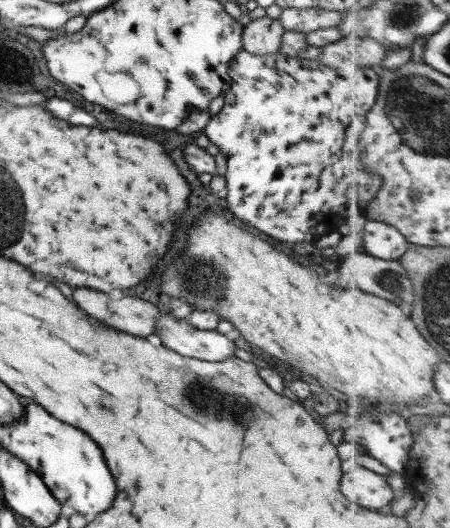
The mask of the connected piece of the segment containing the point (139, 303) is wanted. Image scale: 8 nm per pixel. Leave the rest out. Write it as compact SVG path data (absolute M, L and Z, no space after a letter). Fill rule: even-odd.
M77 288L71 298L76 306L83 308L89 316L103 322L109 328L127 334L149 338L154 334L154 322L161 314L153 305L136 297L121 297L113 300L107 293Z

